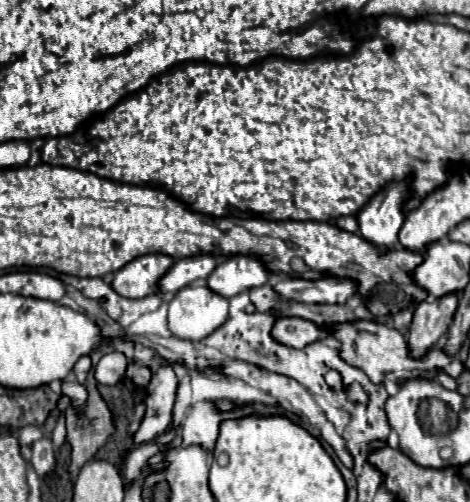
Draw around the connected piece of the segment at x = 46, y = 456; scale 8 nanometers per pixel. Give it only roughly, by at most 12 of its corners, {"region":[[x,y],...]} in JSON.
{"region":[[49,439],[33,445],[31,465],[39,477],[55,469]]}

